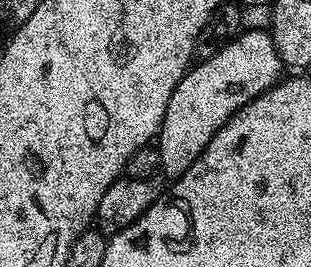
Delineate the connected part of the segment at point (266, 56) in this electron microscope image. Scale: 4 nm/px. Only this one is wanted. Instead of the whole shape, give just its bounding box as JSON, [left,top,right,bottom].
[156,30,283,178]

